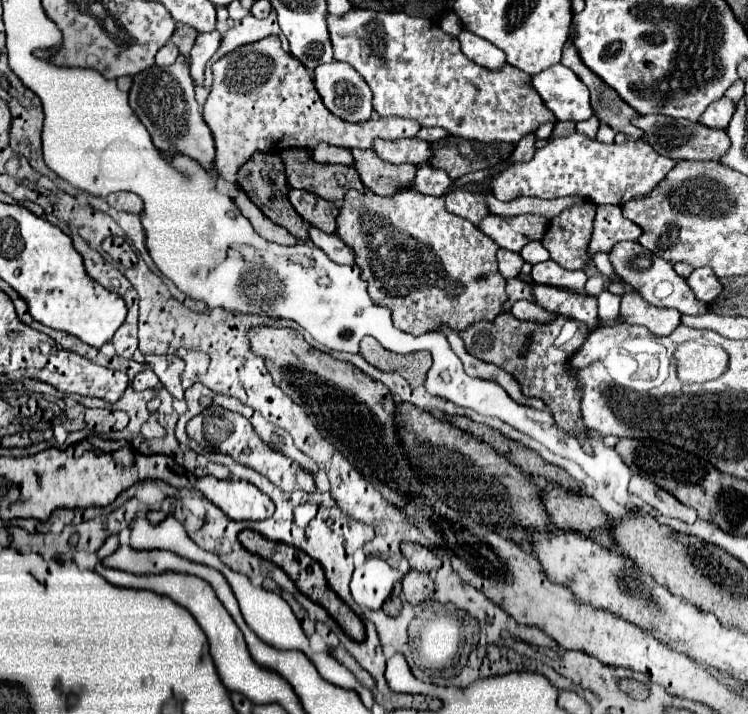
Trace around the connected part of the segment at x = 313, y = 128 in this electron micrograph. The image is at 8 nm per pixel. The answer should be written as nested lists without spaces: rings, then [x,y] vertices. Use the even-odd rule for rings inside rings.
[[[277,36],[241,46],[213,64],[213,86],[203,118],[215,140],[215,170],[227,182],[235,182],[239,166],[253,152],[277,154],[285,148],[315,148],[321,142],[367,150],[375,138],[413,138],[421,128],[405,118],[371,118],[355,124],[339,120],[325,108],[313,86],[311,72],[297,58],[283,52]]]

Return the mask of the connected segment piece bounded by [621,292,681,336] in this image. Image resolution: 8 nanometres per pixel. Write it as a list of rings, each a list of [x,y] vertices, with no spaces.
[[[633,292],[621,298],[621,318],[623,324],[639,324],[655,336],[669,336],[679,326],[681,314],[669,308],[655,308]]]

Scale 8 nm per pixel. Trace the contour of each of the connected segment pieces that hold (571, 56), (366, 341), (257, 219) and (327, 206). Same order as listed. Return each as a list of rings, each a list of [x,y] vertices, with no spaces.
[[[573,28],[569,32],[569,40],[565,44],[561,64],[571,68],[579,76],[579,80],[589,88],[589,92],[591,92],[591,106],[595,110],[595,116],[603,124],[611,126],[615,132],[623,132],[629,140],[641,140],[643,138],[643,132],[633,124],[633,120],[639,118],[639,114],[635,110],[631,110],[631,106],[627,106],[619,98],[619,94],[615,90],[611,90],[603,80],[599,80],[581,62],[579,54],[577,54],[577,50],[573,46]]]
[[[363,338],[359,354],[373,366],[385,372],[399,372],[411,386],[421,386],[425,382],[427,370],[431,368],[431,354],[427,352],[411,352],[411,354],[395,354],[383,350],[375,338]]]
[[[237,186],[237,196],[233,198],[233,204],[239,208],[239,212],[253,224],[255,232],[259,232],[265,240],[269,242],[277,242],[283,246],[293,246],[297,244],[297,240],[281,226],[275,226],[249,198],[247,194],[241,190],[241,186]]]
[[[295,188],[289,190],[289,202],[311,226],[321,228],[323,232],[335,232],[335,216],[339,214],[339,208],[333,202],[327,202],[317,194]]]

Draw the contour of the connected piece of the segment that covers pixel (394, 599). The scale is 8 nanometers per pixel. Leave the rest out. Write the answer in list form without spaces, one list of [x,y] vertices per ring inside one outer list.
[[[391,595],[385,601],[382,609],[388,616],[395,617],[400,613],[402,606],[402,600],[397,596]]]

